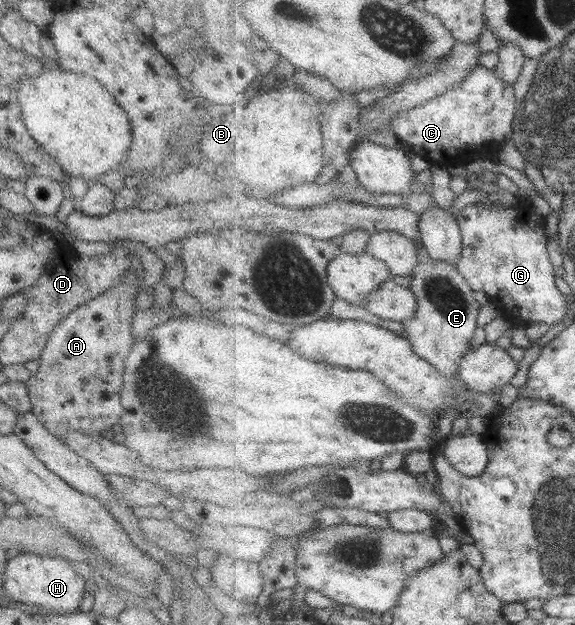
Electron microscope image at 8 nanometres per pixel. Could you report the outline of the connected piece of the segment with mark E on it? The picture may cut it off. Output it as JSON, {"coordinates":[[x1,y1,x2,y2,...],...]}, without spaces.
{"coordinates":[[441,260,419,262,410,276,410,288,418,298,418,311,403,323,402,335,410,340,415,353,426,358,443,375,459,380,458,365,473,349,471,339,477,331,481,311,474,289,455,264]]}

